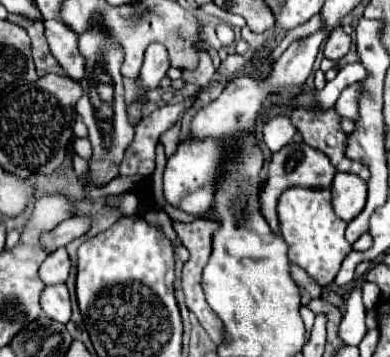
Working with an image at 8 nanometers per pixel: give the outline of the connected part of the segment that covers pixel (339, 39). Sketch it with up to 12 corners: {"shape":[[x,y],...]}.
{"shape":[[337,26],[327,38],[323,54],[341,60],[351,48],[351,38]]}

